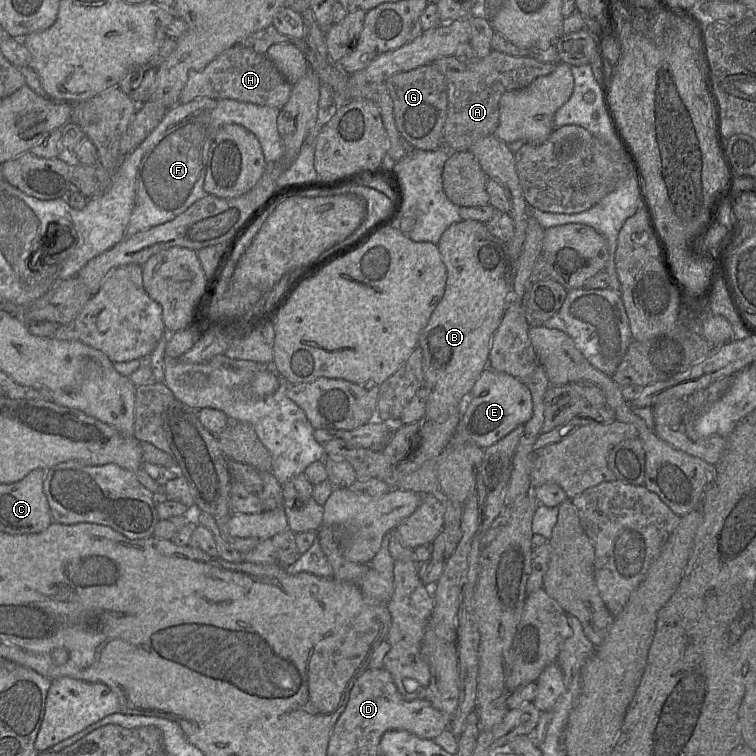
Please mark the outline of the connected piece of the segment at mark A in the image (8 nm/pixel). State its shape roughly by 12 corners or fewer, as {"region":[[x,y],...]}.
{"region":[[495,50],[471,65],[437,59],[447,81],[440,150],[494,134],[504,93],[555,63]]}

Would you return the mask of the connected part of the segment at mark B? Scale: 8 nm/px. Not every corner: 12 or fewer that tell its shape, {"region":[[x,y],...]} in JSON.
{"region":[[481,222],[437,247],[445,293],[418,340],[425,419],[488,368],[514,260]]}

